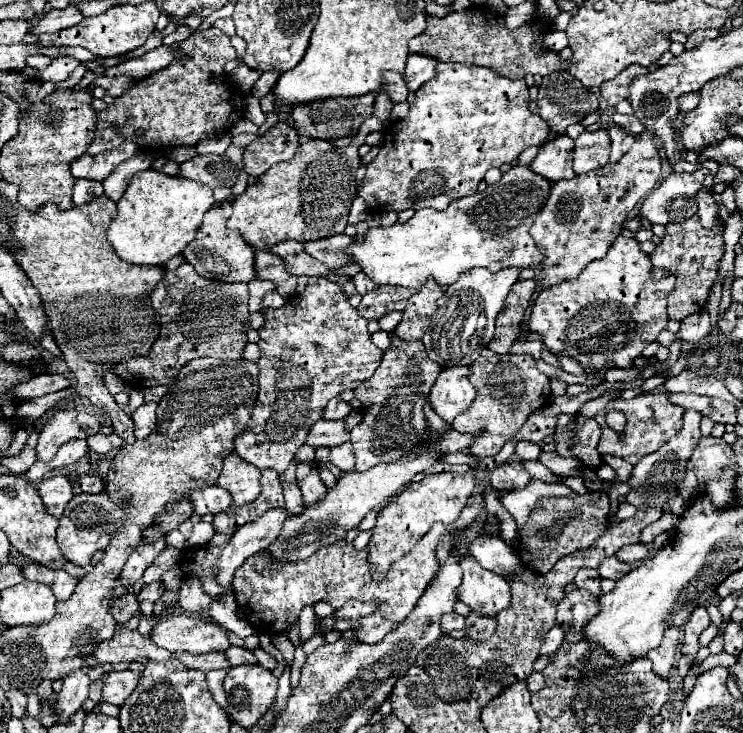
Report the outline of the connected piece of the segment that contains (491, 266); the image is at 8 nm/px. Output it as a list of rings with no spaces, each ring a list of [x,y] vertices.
[[[513,165],[509,171],[503,173],[499,183],[487,185],[483,193],[457,199],[445,211],[419,209],[405,223],[369,229],[363,239],[355,237],[345,253],[351,257],[351,263],[359,265],[361,271],[377,285],[389,283],[413,289],[423,287],[423,281],[427,281],[429,277],[433,277],[439,285],[451,285],[455,283],[455,279],[459,279],[461,273],[473,267],[485,267],[489,271],[499,271],[501,267],[537,267],[543,261],[543,255],[535,247],[535,241],[529,235],[529,227],[535,221],[535,215],[545,205],[551,185],[551,181],[535,175],[529,167]]]

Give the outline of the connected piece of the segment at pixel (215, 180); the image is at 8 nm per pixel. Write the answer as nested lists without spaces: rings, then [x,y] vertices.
[[[205,155],[193,157],[181,163],[181,177],[203,183],[211,189],[215,187],[233,187],[239,177],[239,167],[229,161],[225,155]]]

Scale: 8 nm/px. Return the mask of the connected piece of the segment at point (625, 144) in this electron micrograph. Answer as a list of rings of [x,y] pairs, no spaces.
[[[609,123],[609,135],[611,135],[611,163],[617,163],[629,149],[631,143],[635,141],[635,137],[631,137],[627,131],[619,129],[617,125]]]

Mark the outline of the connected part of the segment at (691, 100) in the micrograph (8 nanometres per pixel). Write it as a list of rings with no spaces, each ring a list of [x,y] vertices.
[[[689,93],[689,95],[683,95],[683,97],[679,99],[679,105],[681,105],[681,115],[685,115],[685,113],[693,111],[693,109],[699,105],[699,99],[701,99],[701,95],[699,95],[699,93]]]

